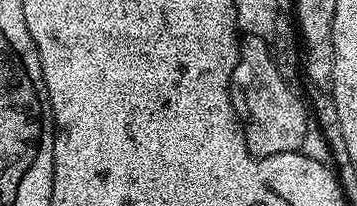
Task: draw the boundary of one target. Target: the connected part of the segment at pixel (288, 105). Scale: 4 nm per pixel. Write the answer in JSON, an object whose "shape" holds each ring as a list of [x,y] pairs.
{"shape":[[[242,35],[238,45],[238,64],[236,69],[232,69],[230,100],[236,109],[238,120],[242,122],[242,132],[244,141],[248,145],[248,153],[255,155],[257,159],[302,149],[308,124],[308,107],[304,99],[302,104],[301,97],[290,86],[291,84],[280,73],[280,69],[276,69],[271,44],[255,35]]]}

